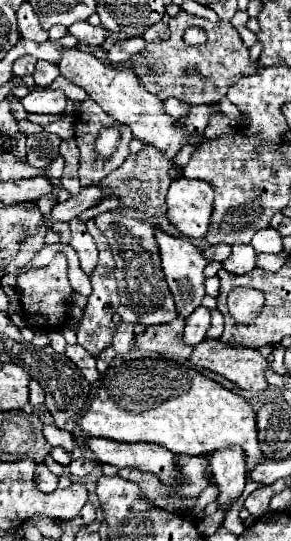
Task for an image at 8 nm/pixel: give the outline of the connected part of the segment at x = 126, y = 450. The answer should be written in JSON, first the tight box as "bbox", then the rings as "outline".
{"bbox":[89,438,173,482],"outline":[[[89,438],[89,450],[107,464],[113,466],[135,466],[145,472],[153,472],[161,482],[173,482],[173,454],[157,444],[129,444],[113,442],[107,438]]]}

